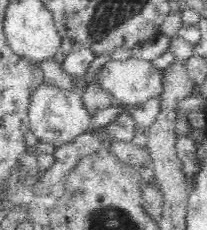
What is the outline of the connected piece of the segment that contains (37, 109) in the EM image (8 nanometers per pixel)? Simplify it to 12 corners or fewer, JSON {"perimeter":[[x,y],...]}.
{"perimeter":[[45,78],[34,87],[29,129],[55,147],[91,128],[83,95]]}

